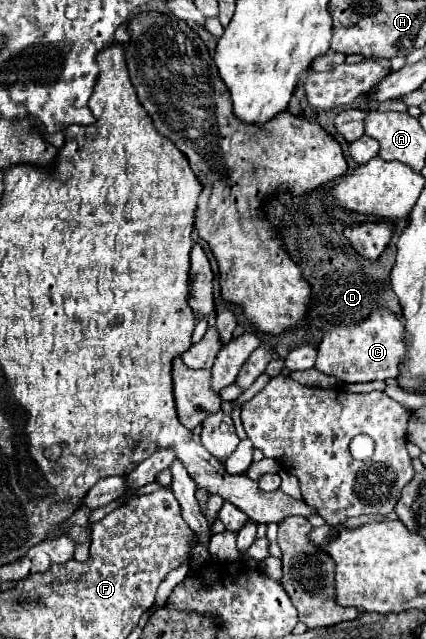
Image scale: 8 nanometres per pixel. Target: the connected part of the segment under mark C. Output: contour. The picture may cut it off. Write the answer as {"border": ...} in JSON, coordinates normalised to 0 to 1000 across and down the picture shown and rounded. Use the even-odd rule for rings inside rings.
{"border":[[[894,485],[871,491],[857,504],[833,513],[782,513],[758,526],[749,538],[749,557],[739,576],[758,585],[786,588],[800,598],[876,598],[876,595],[908,595],[932,592],[941,585],[946,554],[955,554],[951,535],[951,513],[941,501],[913,488]]]}

